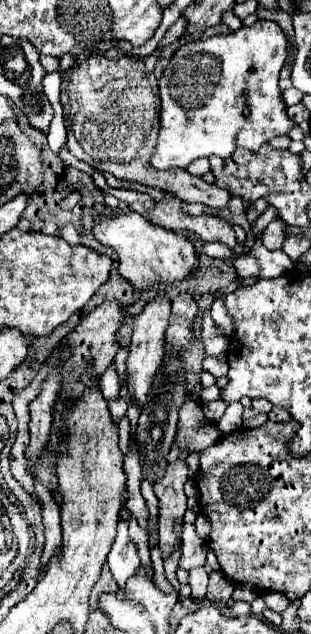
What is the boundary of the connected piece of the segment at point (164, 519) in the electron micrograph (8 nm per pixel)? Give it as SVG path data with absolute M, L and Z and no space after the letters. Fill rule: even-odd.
M180 455L176 463L170 463L166 469L166 475L158 485L154 485L154 493L160 501L160 515L158 515L158 533L160 533L160 549L162 555L170 555L174 547L180 545L180 531L182 531L182 517L186 511L186 495L182 491L182 485L188 479L188 467L186 457Z

